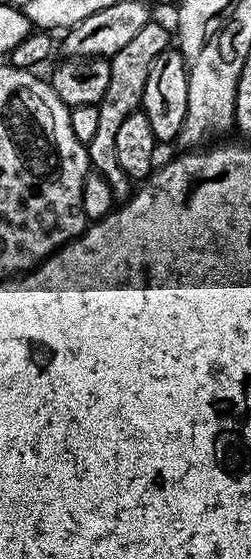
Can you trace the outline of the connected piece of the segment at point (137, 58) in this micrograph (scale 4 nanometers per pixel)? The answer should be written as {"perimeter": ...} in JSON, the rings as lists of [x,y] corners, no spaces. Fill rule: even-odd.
{"perimeter":[[[150,21],[147,25],[143,25],[143,29],[139,29],[138,35],[124,49],[119,49],[119,53],[115,53],[109,59],[111,82],[108,83],[107,93],[102,97],[101,102],[96,104],[97,124],[93,127],[93,136],[87,139],[87,150],[92,170],[96,174],[98,171],[105,178],[110,193],[117,198],[117,201],[124,201],[129,198],[131,180],[128,175],[123,173],[123,169],[119,169],[119,160],[115,158],[113,152],[115,136],[124,118],[140,108],[143,89],[147,85],[147,73],[151,73],[151,65],[155,61],[155,57],[159,57],[159,53],[170,50],[170,47],[170,28],[168,31],[163,24]]]}

